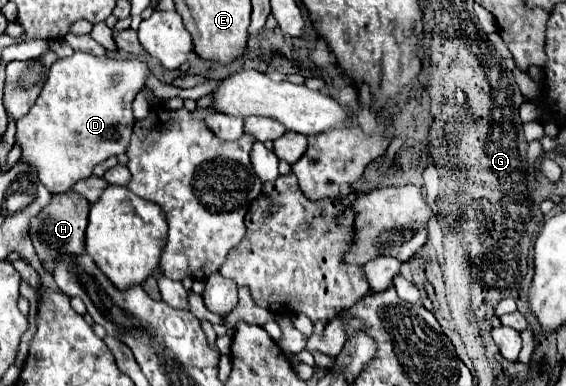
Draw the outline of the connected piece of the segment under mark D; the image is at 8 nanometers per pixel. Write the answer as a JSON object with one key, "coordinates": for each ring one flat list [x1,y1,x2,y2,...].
{"coordinates":[[74,52,70,58,54,62,34,106,16,122,16,144,22,148,20,160,36,172,38,180,50,190,50,194,68,192,78,180,92,176,92,168,96,164,126,152,134,126,132,102,144,88,148,74,150,70,140,60,114,60,110,56,98,58,84,52]]}

